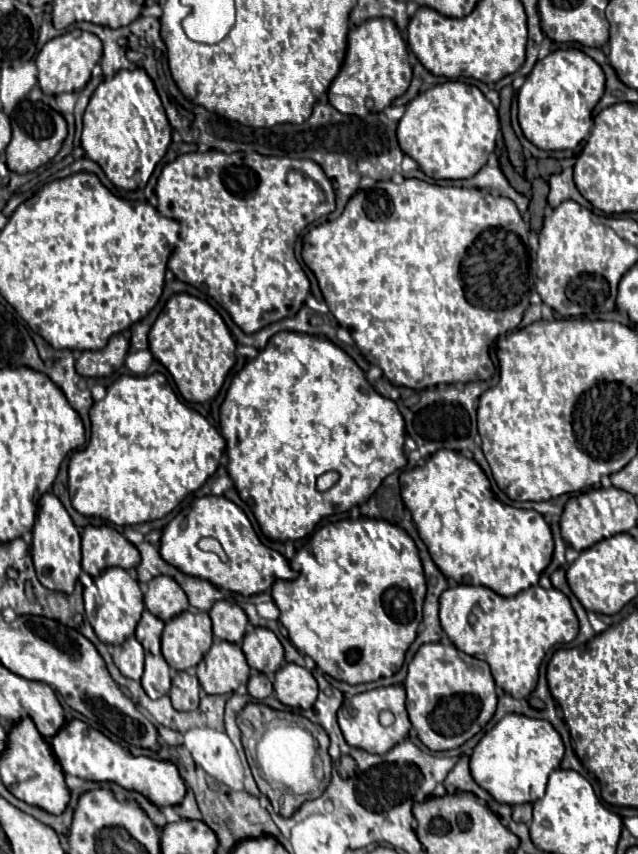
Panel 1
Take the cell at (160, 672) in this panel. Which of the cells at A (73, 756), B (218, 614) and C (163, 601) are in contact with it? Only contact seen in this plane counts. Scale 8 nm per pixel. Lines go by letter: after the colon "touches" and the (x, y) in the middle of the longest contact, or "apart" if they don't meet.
A: apart
B: apart
C: apart

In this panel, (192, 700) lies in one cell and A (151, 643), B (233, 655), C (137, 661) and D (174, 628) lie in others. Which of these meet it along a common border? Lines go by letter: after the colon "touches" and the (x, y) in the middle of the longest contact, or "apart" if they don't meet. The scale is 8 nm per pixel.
A: apart
B: touches (198, 680)
C: apart
D: touches (182, 670)

